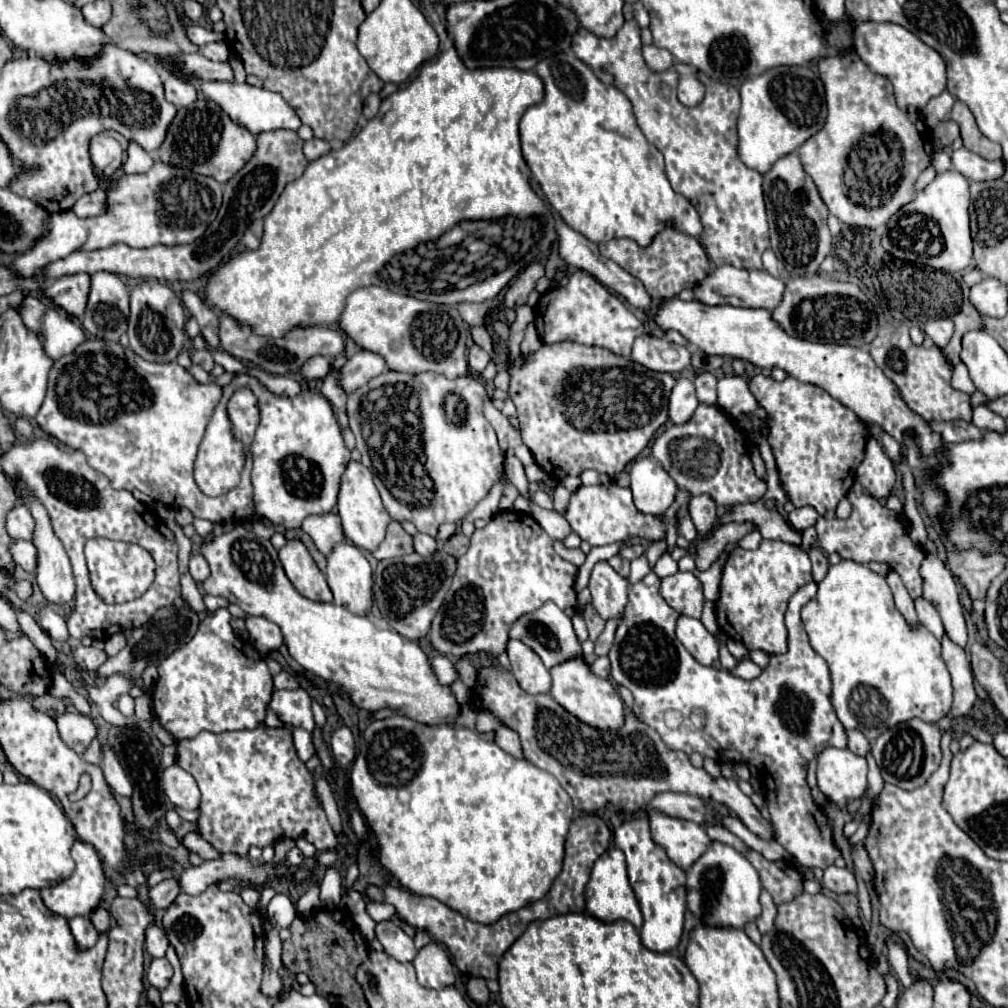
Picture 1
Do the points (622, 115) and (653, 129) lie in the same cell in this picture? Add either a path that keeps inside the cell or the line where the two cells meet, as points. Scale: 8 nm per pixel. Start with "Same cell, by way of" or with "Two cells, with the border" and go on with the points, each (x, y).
Two cells, with the border (614, 84), (630, 100), (634, 117), (646, 139), (653, 143), (656, 149), (663, 155), (664, 171), (672, 189), (681, 193), (689, 201)

